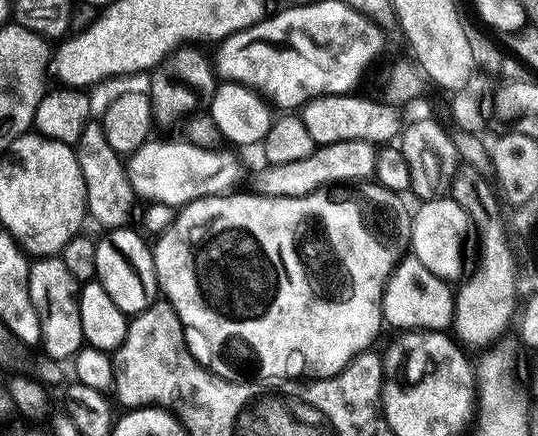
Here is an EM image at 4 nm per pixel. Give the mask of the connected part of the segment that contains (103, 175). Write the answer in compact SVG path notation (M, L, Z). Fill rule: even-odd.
M91 120L83 128L83 136L75 143L79 168L85 181L85 209L88 217L106 231L120 230L130 225L129 217L133 214L135 195L129 183L129 172L122 155L107 144L107 136L103 132L100 121Z

